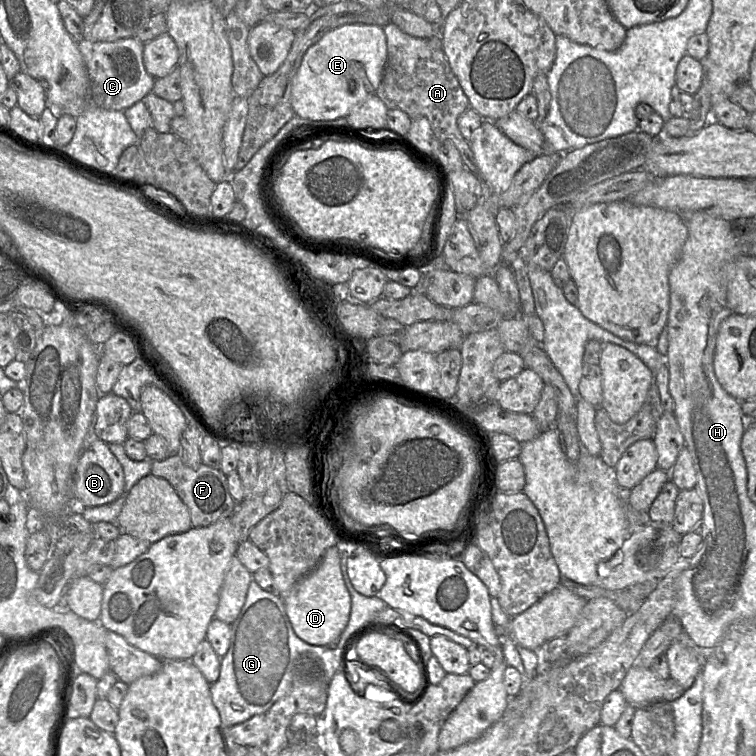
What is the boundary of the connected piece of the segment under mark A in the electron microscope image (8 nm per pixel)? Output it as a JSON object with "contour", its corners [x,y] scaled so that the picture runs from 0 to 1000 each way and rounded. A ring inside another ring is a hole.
{"contour":[[[516,29],[507,36],[512,54],[512,81],[505,107],[497,126],[505,132],[513,146],[530,146],[544,157],[562,155],[581,188],[597,187],[606,197],[615,224],[632,231],[627,204],[622,189],[614,184],[606,169],[606,156],[622,143],[622,135],[612,122],[586,65],[573,65],[567,61],[567,52],[545,49]]]}

